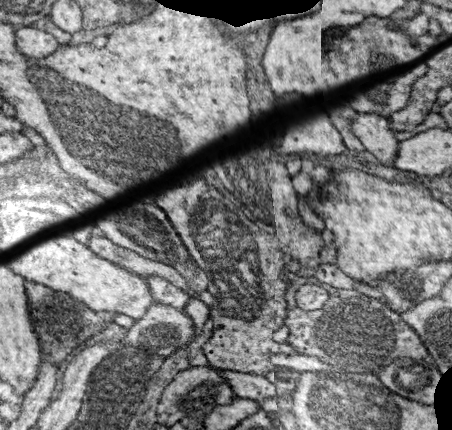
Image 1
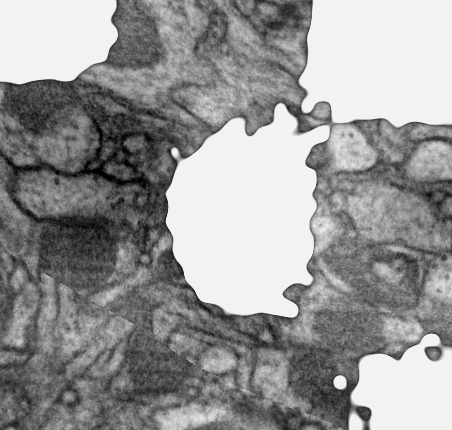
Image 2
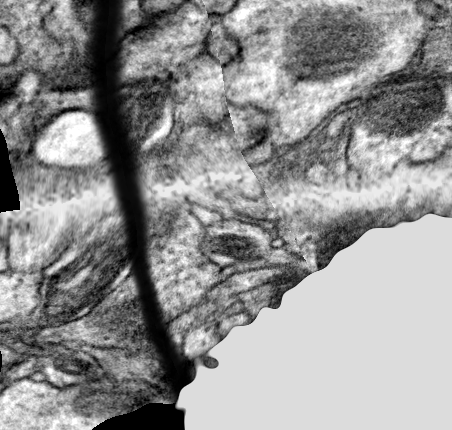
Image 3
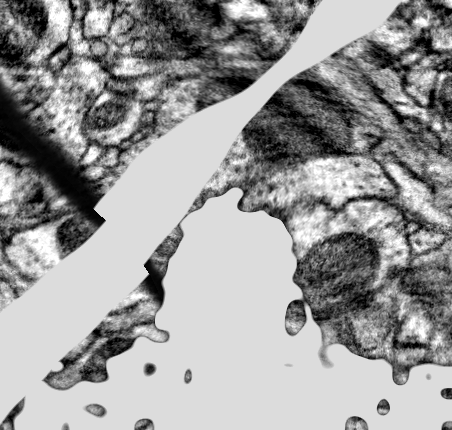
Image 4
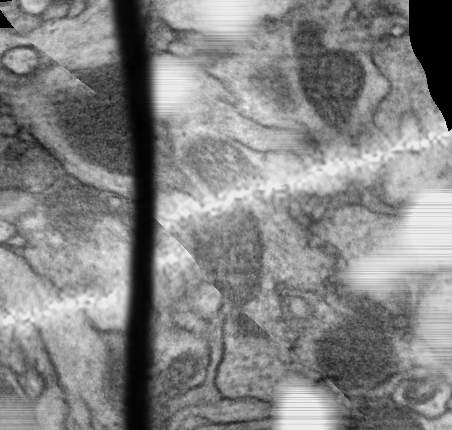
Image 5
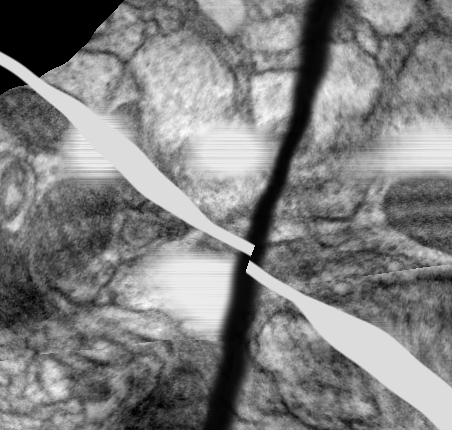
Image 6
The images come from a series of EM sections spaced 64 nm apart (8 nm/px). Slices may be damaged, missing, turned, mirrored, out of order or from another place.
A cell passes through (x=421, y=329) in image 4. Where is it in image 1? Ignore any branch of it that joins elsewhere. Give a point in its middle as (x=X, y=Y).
(x=8, y=147)

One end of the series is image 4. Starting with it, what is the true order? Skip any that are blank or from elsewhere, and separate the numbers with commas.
4, 3, 2, 5, 6, 1

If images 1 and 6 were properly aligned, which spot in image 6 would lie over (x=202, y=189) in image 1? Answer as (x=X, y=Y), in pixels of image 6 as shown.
(x=293, y=194)

